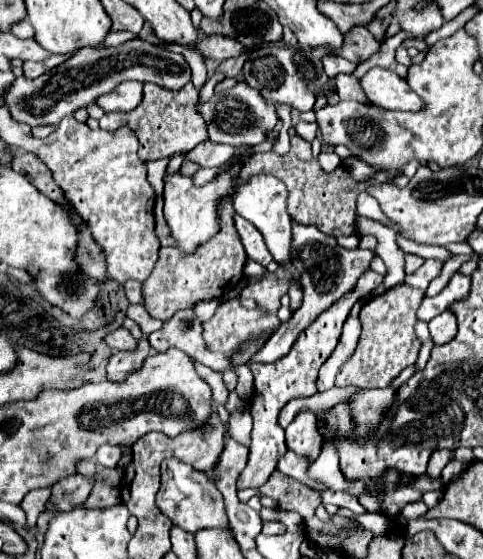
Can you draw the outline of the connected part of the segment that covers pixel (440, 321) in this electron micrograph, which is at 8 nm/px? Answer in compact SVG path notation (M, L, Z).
M444 311L442 315L438 315L436 319L432 319L428 323L432 339L436 345L444 345L448 341L452 341L458 333L458 325L456 325L456 317L450 311Z

